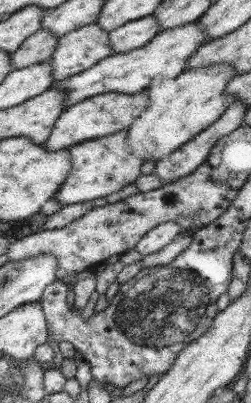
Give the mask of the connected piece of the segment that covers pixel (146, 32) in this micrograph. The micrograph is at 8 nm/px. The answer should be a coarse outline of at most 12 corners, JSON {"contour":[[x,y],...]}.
{"contour":[[155,16],[110,32],[114,54],[145,46],[162,27]]}

